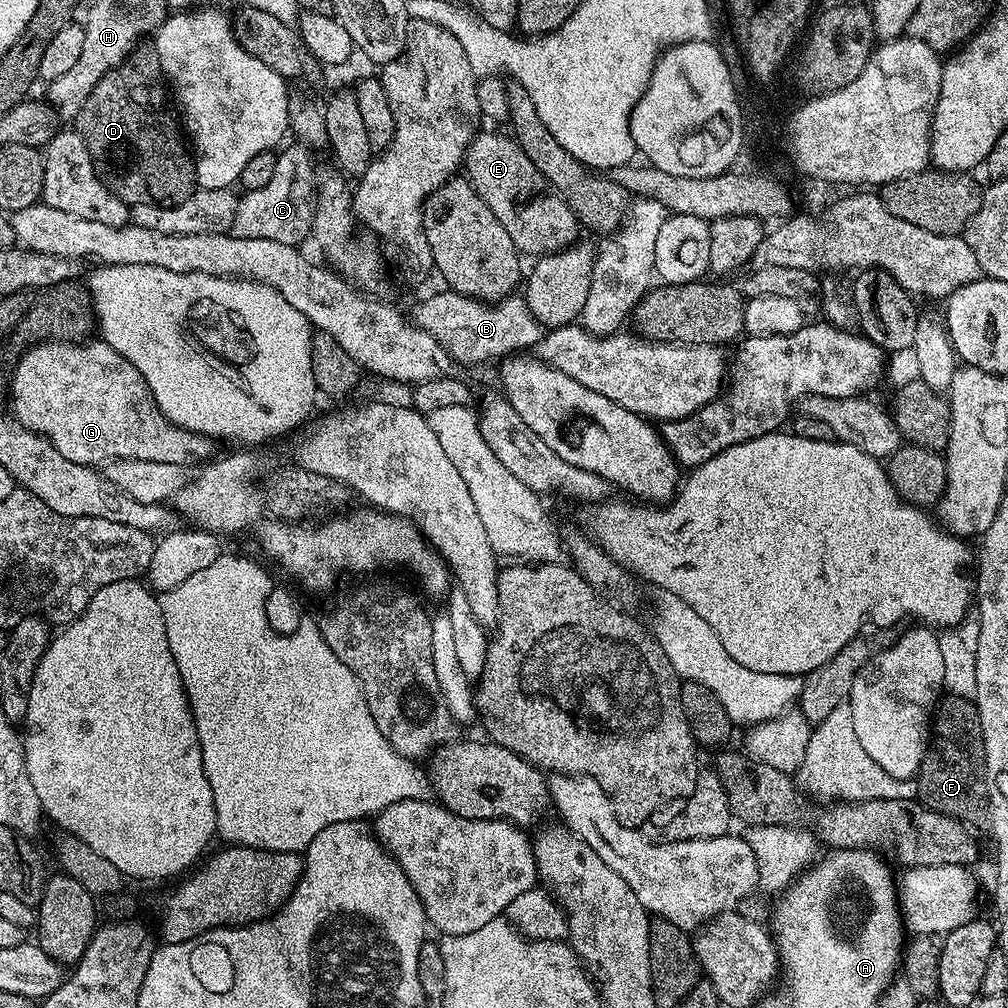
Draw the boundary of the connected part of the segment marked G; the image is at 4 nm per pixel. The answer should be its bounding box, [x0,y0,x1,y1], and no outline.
[11,342,213,466]

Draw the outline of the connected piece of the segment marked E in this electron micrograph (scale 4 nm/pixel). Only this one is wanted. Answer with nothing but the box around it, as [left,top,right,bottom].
[466,130,578,256]

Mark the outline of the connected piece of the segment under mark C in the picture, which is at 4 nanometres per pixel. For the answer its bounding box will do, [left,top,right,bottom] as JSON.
[230,146,318,246]

